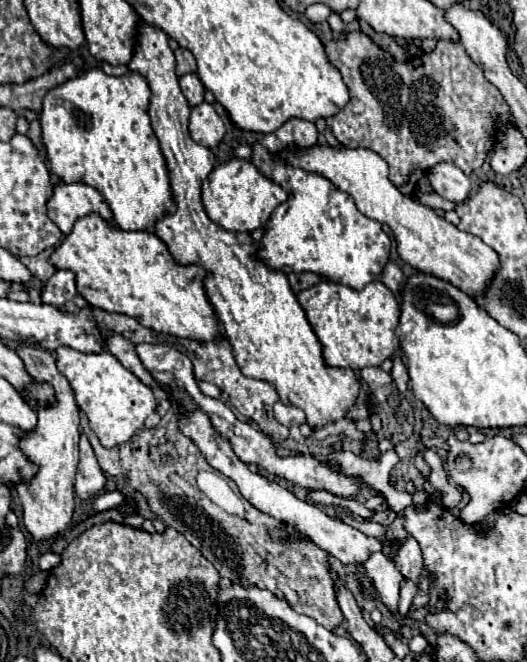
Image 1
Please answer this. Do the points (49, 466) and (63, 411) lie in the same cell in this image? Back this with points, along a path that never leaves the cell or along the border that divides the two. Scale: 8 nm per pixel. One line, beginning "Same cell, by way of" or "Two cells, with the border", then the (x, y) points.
Same cell, by way of (58, 439)

